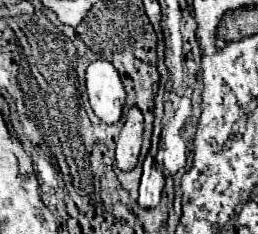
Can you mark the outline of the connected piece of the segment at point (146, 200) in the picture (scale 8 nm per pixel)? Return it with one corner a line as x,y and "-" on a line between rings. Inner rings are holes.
148,154
146,160
144,160
144,174
142,174
142,180
140,180
140,196
138,196
140,208
158,206
162,190
164,190
162,172
156,168
154,154

